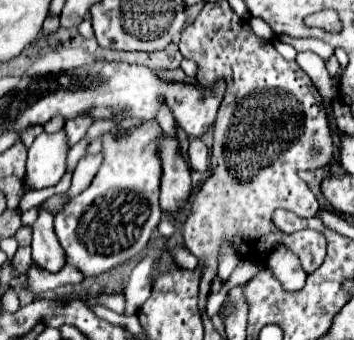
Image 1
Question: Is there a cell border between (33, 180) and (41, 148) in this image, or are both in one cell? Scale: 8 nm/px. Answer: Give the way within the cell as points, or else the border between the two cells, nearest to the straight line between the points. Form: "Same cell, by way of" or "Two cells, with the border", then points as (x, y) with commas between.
Same cell, by way of (36, 177)

